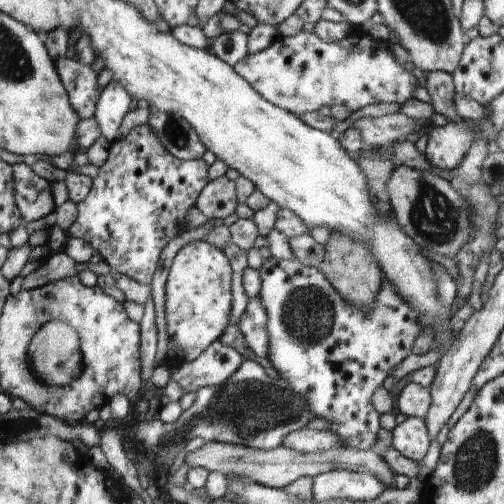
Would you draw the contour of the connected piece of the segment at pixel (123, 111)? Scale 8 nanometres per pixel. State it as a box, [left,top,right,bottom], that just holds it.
[94,81,132,143]

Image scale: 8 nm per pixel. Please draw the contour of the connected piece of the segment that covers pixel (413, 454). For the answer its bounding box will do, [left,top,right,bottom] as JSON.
[392,417,430,462]

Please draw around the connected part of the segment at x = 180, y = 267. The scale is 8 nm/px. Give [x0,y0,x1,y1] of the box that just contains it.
[164,241,232,370]

